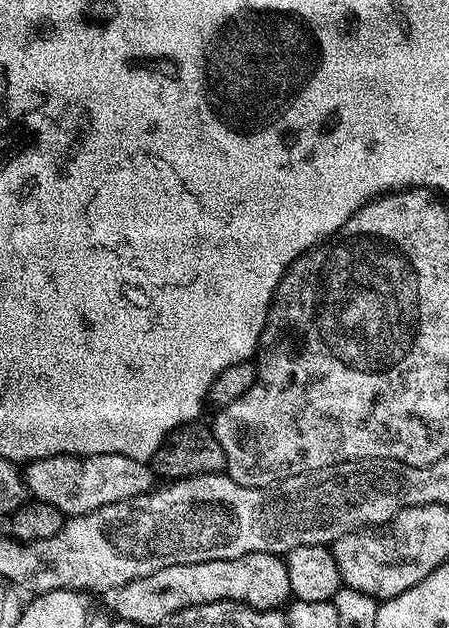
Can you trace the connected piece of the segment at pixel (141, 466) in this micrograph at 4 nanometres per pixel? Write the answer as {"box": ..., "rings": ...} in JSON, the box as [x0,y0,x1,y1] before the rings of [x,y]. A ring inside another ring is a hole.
{"box":[24,455,155,517],"rings":[[[48,455],[24,464],[26,492],[36,502],[55,505],[66,517],[91,513],[103,505],[144,495],[154,486],[155,476],[148,462],[122,455]]]}

